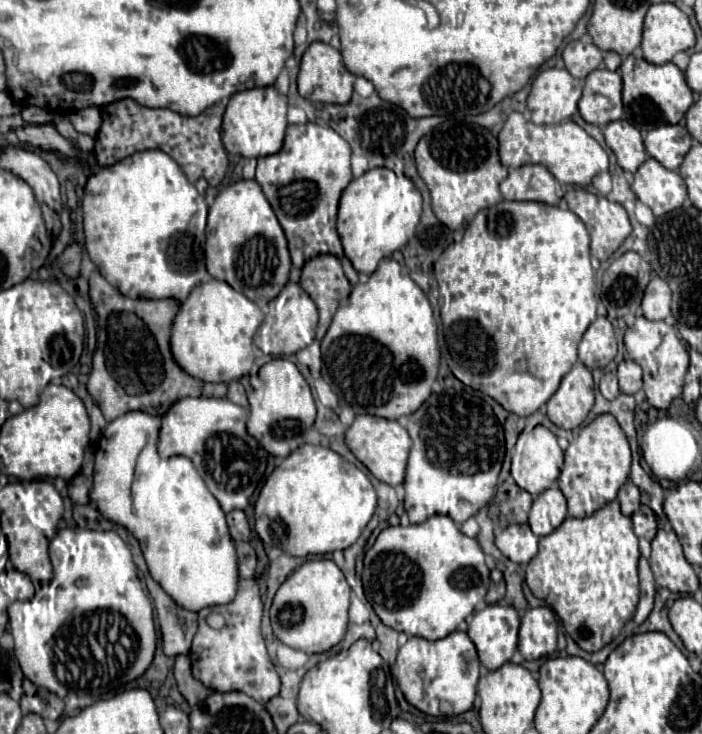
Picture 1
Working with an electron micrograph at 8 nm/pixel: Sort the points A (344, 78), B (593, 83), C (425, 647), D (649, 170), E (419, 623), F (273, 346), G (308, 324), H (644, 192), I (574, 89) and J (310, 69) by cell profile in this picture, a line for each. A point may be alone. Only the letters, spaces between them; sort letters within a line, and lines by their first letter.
A J
B
C
D H
E
F G
I

